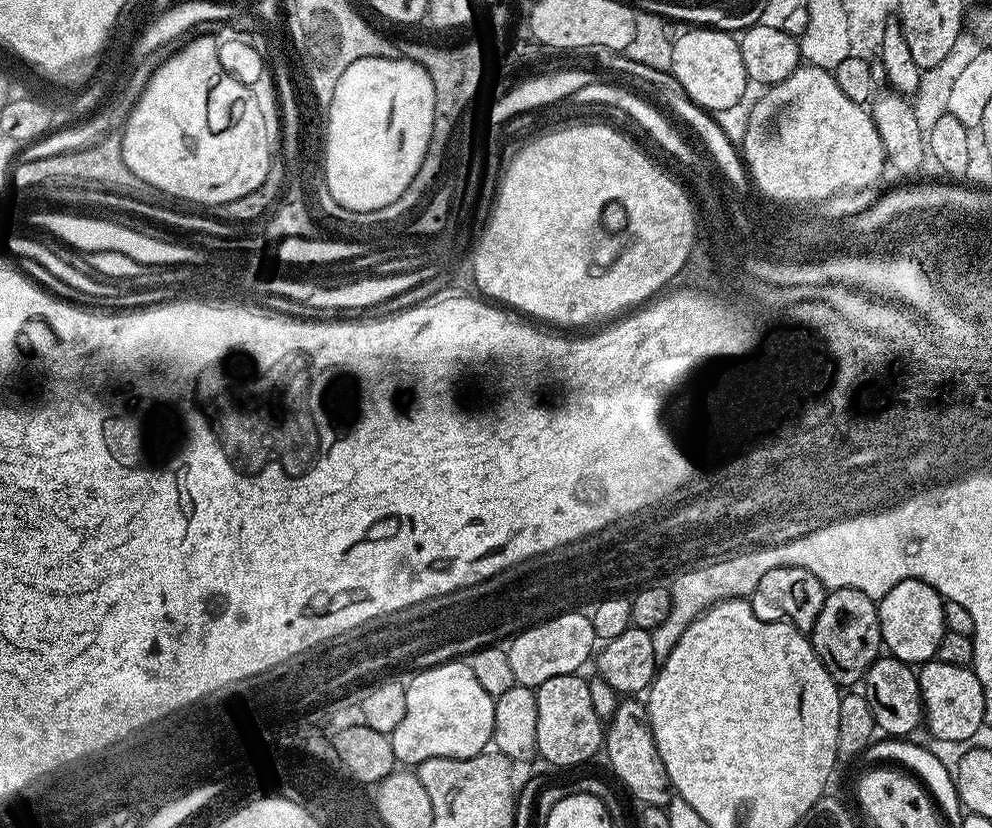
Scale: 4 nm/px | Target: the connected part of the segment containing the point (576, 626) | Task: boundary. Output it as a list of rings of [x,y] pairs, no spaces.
[[[564,610],[551,618],[542,619],[516,632],[507,641],[510,671],[514,674],[517,684],[534,690],[549,678],[558,678],[558,674],[579,673],[580,667],[587,662],[588,655],[590,660],[598,644],[591,615],[584,613],[583,616],[580,612],[570,611],[574,610]]]

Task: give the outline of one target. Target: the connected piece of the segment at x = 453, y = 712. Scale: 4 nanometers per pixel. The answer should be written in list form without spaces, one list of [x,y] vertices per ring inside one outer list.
[[[457,658],[446,660],[444,664],[434,665],[415,673],[413,680],[406,684],[406,702],[402,722],[390,734],[397,761],[404,766],[421,764],[426,758],[474,758],[492,744],[494,728],[494,697],[482,690],[474,678],[471,663]]]

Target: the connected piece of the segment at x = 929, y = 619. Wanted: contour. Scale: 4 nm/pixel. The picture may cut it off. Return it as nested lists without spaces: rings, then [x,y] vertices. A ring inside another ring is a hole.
[[[903,580],[878,601],[883,647],[904,664],[919,666],[935,657],[944,633],[944,597],[921,580]]]

